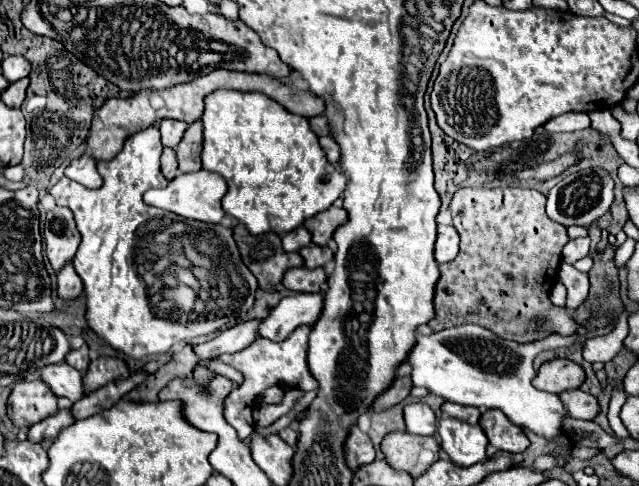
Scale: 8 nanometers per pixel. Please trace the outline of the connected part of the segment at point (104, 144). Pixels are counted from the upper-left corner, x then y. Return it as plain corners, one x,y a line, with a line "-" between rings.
219,68
219,70
213,70
209,74
197,76
195,80
185,82
185,84
177,84
177,86
163,88
163,90
145,88
145,90
139,90
137,94
133,94
131,98
111,98
111,100
107,100
93,118
93,128
91,128
91,134
89,134
89,140
87,140
91,156
95,160
99,160
99,158
107,160
107,158
117,156
117,152
121,152
121,148
123,148
121,140
125,142
127,136
131,136
139,130
145,130
145,128
149,128
149,126
153,126
153,124
157,124
159,120
165,120
165,118
175,118
175,120
183,120
187,124
193,124
203,114
205,96
219,90
219,88
241,90
241,92
261,92
261,94
277,100
279,104
283,104
289,112
305,116
305,118
321,116
325,112
325,100
321,96
315,96
309,90
307,92
297,90
297,88
287,86
287,84
267,76
267,74
231,72
231,70

